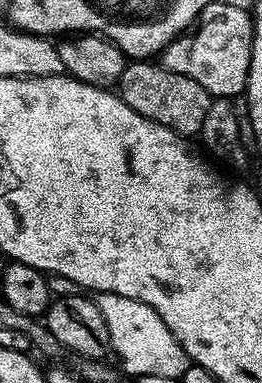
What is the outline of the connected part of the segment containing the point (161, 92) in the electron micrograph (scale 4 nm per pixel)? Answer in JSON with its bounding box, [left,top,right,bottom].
[119,58,214,138]

